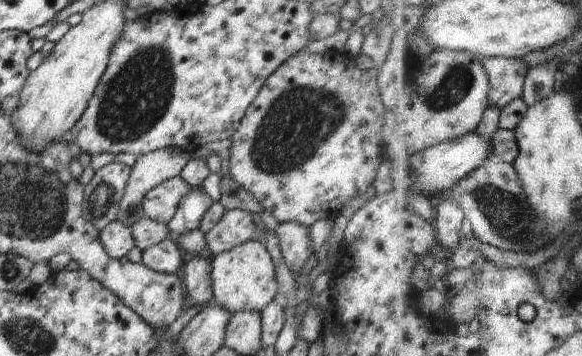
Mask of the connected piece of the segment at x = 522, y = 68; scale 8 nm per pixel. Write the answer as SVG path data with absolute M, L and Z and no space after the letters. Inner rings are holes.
M488 57L482 59L492 81L490 103L500 110L524 97L530 65L523 58Z

